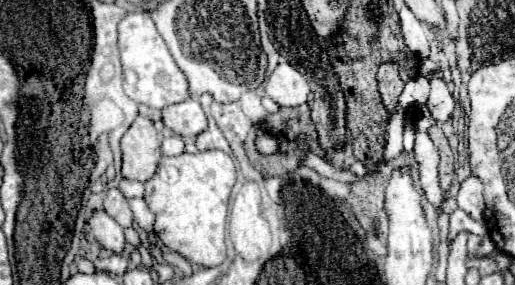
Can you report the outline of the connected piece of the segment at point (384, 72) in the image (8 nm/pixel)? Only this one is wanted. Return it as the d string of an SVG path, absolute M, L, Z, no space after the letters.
M382 63L380 65L380 69L378 69L378 89L380 89L380 95L382 95L386 109L392 113L402 89L404 89L402 79L398 77L398 65L396 63Z

